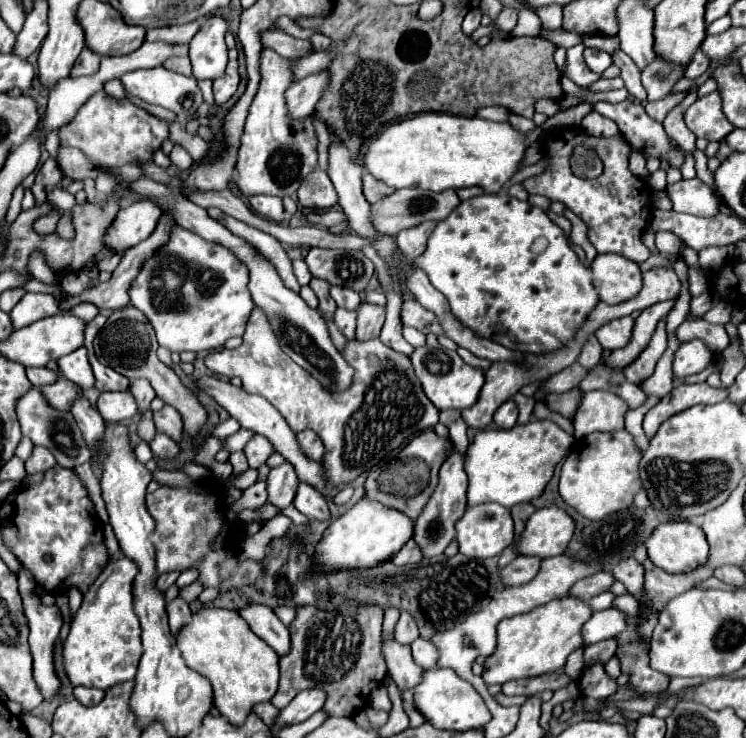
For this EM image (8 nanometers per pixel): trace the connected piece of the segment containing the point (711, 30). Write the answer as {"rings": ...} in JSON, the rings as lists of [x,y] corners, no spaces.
{"rings":[[[724,15],[724,17],[720,17],[718,21],[710,23],[710,25],[706,27],[706,33],[708,33],[708,35],[716,35],[716,33],[724,33],[724,31],[726,31],[728,27],[730,27],[730,17],[728,17],[728,15]]]}

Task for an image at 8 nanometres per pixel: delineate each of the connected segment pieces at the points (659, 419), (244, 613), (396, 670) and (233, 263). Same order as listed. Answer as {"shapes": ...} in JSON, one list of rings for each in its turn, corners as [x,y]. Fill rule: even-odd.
{"shapes":[[[[698,383],[698,385],[676,385],[666,397],[662,397],[662,401],[652,407],[646,417],[644,417],[644,433],[646,437],[650,439],[652,435],[656,435],[660,423],[664,423],[666,419],[670,419],[672,415],[688,409],[688,407],[694,407],[698,403],[702,405],[714,405],[714,403],[720,403],[726,399],[726,389],[720,387],[720,389],[714,389],[706,383]]],[[[248,605],[238,611],[240,617],[250,625],[250,629],[264,639],[278,655],[286,655],[290,649],[290,633],[288,627],[274,615],[270,607],[264,605]]],[[[390,635],[382,641],[382,653],[384,653],[386,667],[388,667],[390,675],[394,677],[396,685],[400,687],[400,691],[420,683],[424,669],[414,663],[412,653],[410,653],[410,645],[396,643],[394,635]]],[[[178,225],[172,227],[168,243],[142,263],[132,287],[128,289],[128,295],[130,303],[152,323],[158,343],[176,353],[220,349],[230,337],[242,337],[254,309],[252,295],[248,291],[248,267],[244,267],[244,263],[240,263],[240,259],[236,259],[236,255],[232,255],[232,251],[226,247],[208,243],[206,239],[200,239],[196,233],[184,231]]]]}

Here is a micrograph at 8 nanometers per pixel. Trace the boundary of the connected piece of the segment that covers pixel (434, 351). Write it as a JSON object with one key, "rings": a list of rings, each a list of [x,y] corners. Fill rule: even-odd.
{"rings":[[[428,335],[426,345],[420,349],[414,349],[414,353],[410,355],[410,361],[414,365],[414,373],[416,373],[418,381],[422,383],[426,397],[440,411],[444,411],[444,409],[466,409],[466,407],[472,407],[476,403],[478,393],[484,385],[484,371],[466,365],[456,351],[444,349],[438,343],[436,335]]]}

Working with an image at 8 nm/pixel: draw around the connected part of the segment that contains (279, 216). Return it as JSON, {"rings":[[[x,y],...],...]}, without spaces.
{"rings":[[[250,197],[250,207],[256,215],[268,219],[268,221],[276,221],[276,223],[284,223],[286,215],[284,215],[284,205],[280,197]]]}

